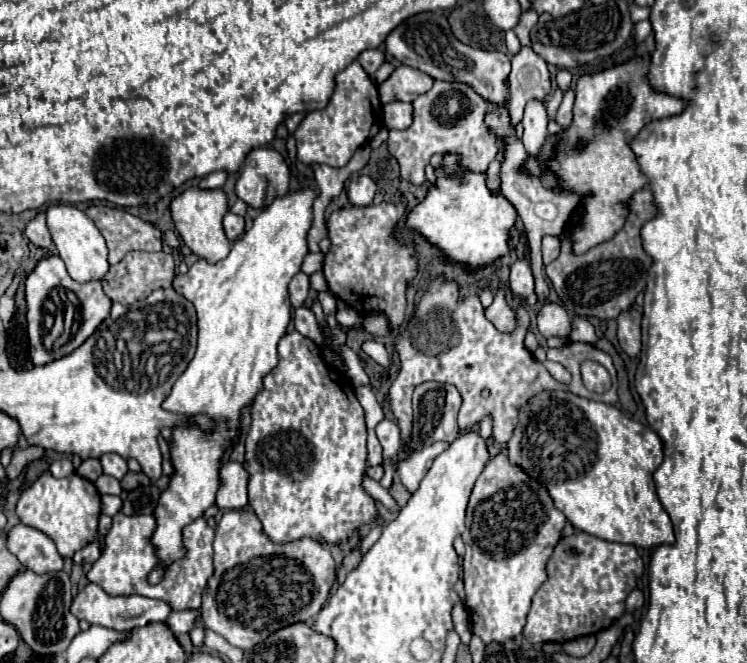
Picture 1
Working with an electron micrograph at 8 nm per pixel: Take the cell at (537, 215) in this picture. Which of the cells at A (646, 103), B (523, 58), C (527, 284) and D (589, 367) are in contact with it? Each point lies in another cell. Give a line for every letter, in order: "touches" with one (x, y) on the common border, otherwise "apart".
A: touches (570, 192)
B: touches (508, 118)
C: touches (531, 269)
D: apart

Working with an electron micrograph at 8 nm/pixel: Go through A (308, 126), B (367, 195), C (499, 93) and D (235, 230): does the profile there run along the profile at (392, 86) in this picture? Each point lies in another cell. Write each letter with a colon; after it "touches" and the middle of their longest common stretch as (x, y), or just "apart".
A: touches (378, 95)
B: apart
C: touches (418, 69)
D: apart

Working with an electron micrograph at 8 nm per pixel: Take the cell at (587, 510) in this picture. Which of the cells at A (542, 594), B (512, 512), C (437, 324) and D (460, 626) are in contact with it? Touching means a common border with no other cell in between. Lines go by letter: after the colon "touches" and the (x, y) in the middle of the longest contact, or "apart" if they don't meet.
A: touches (609, 540)
B: touches (539, 484)
C: touches (555, 389)
D: apart

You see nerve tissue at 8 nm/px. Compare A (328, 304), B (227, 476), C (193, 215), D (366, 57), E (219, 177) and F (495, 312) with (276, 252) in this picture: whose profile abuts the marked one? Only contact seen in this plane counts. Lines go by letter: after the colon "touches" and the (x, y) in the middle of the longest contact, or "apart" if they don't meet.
A: apart
B: touches (218, 486)
C: touches (219, 259)
D: apart
E: apart
F: apart

